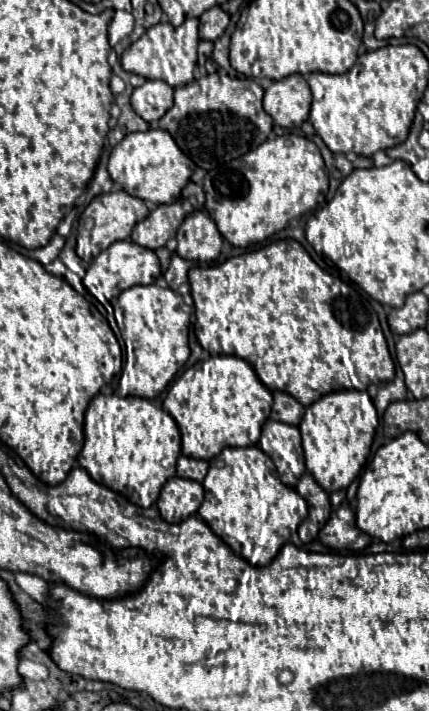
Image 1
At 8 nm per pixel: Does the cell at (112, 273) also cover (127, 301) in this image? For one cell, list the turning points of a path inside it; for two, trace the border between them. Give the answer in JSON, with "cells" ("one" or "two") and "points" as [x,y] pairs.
{"cells":"two","points":[[121,347],[123,347],[123,339],[121,339],[121,330],[115,320],[112,302],[125,289],[130,289],[137,285],[158,283]]}

